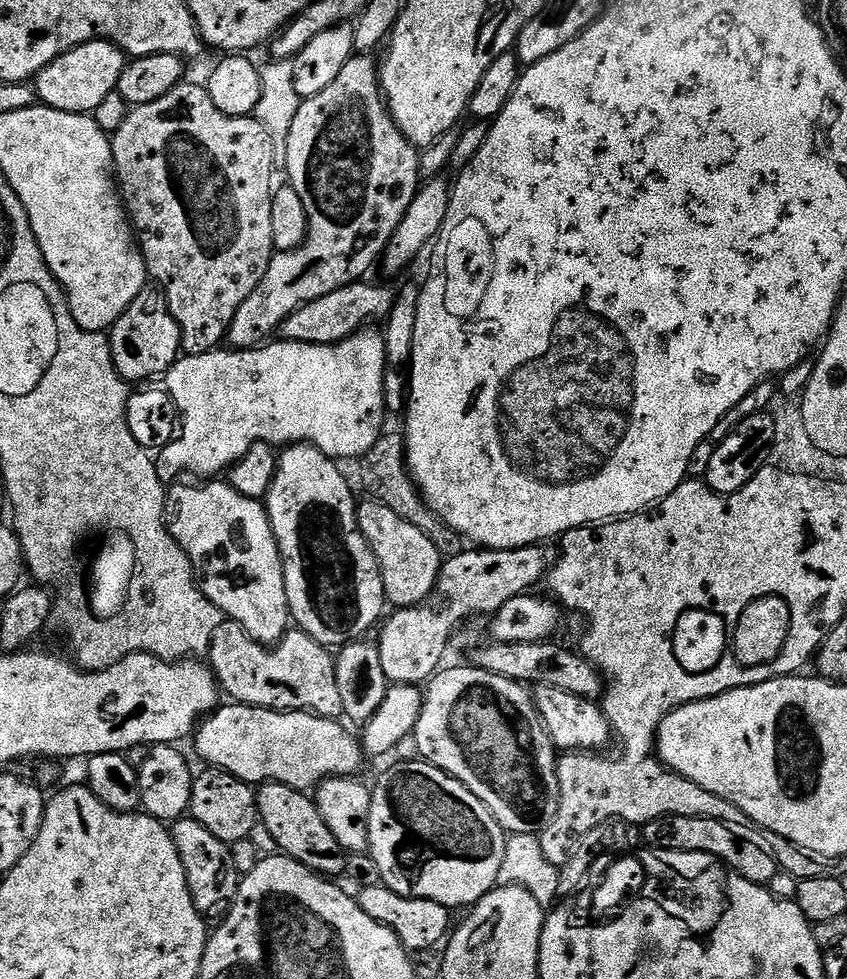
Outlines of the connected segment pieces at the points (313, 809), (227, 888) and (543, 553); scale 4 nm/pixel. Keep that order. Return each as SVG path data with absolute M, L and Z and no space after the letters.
M269 782L259 785L256 794L256 805L260 811L259 823L266 830L270 830L277 849L283 855L290 857L291 860L296 860L300 864L305 864L307 868L312 869L313 872L320 873L325 878L340 878L336 876L343 877L347 873L350 859L349 853L345 852L343 846L338 842L338 838L330 832L330 826L322 818L315 799L307 791L291 788L285 784Z
M181 818L171 825L170 831L182 864L186 866L187 882L194 906L208 922L219 922L227 916L240 889L242 873L234 866L234 854L229 844L214 838L202 822L191 818Z
M531 544L529 548L494 550L480 548L468 552L462 550L457 556L443 561L438 581L438 596L444 601L437 608L417 606L401 608L387 617L388 625L378 637L386 678L393 684L424 686L441 671L440 663L448 652L448 643L456 627L471 616L495 616L510 598L527 596L540 579L547 577L558 563L558 552L552 546Z

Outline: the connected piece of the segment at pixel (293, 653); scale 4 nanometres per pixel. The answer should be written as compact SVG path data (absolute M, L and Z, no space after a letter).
M225 619L212 639L210 667L216 674L216 681L225 693L228 692L237 704L248 704L251 708L271 708L273 712L303 712L311 710L315 715L329 718L344 716L342 691L336 677L336 663L333 653L314 638L301 630L289 631L275 647L259 644L241 624Z

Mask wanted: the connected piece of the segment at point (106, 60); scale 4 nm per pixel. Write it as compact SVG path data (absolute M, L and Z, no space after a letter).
M91 40L89 44L80 44L76 48L72 48L54 62L50 62L50 66L43 68L39 76L35 77L34 91L41 105L57 108L63 112L92 114L95 113L98 106L102 106L102 102L106 102L108 96L117 91L120 75L123 74L125 67L125 53L121 52L112 41Z

